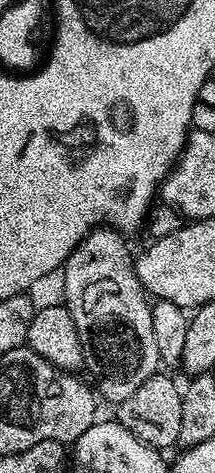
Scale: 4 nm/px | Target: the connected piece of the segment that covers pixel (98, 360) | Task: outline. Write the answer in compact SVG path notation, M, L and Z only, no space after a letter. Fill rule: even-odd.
M106 224L91 228L64 263L64 304L70 309L82 341L84 370L91 374L97 393L111 404L128 400L144 380L160 370L152 302L138 282L125 240L114 230Z

